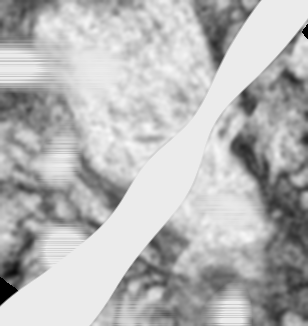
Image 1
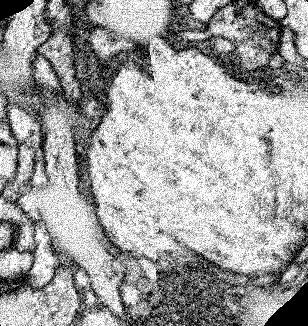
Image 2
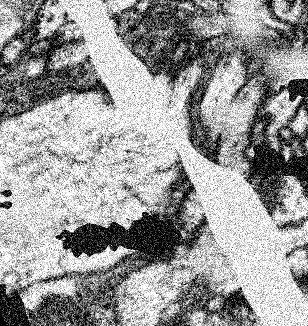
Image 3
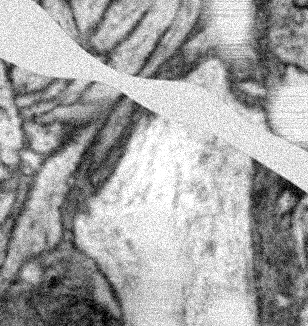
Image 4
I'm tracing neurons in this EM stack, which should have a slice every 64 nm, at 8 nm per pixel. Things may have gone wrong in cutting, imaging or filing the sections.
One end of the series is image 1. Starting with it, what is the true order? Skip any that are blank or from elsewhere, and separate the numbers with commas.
1, 2, 4, 3

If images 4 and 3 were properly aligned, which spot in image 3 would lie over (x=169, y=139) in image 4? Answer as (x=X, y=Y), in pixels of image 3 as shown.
(x=146, y=151)

